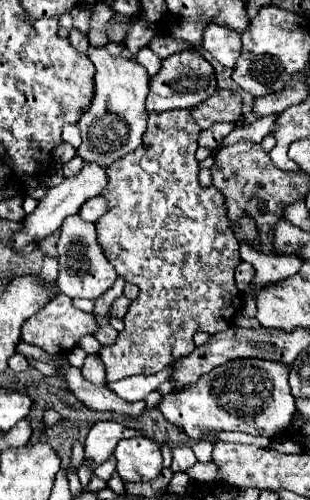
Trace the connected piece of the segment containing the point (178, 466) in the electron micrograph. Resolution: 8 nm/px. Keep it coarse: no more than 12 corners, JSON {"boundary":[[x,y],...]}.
{"boundary":[[187,446],[175,448],[171,472],[185,472],[197,458]]}

